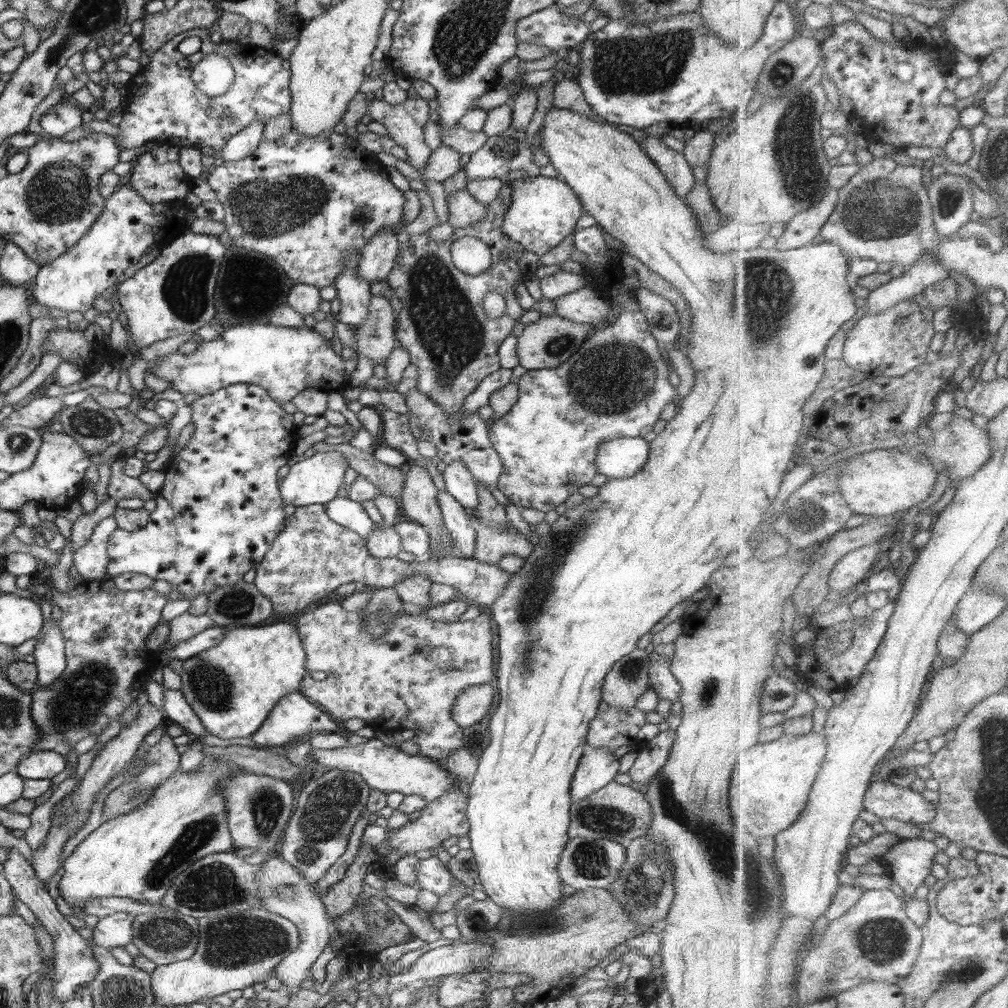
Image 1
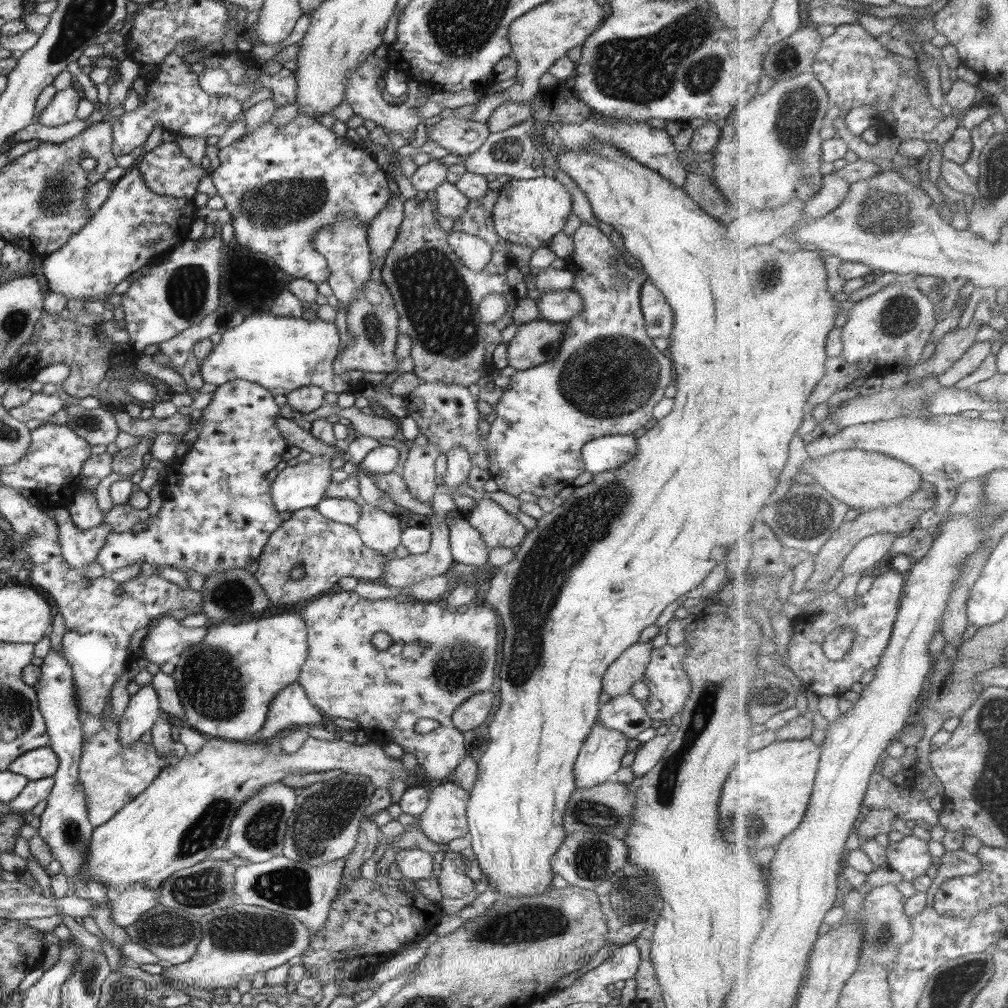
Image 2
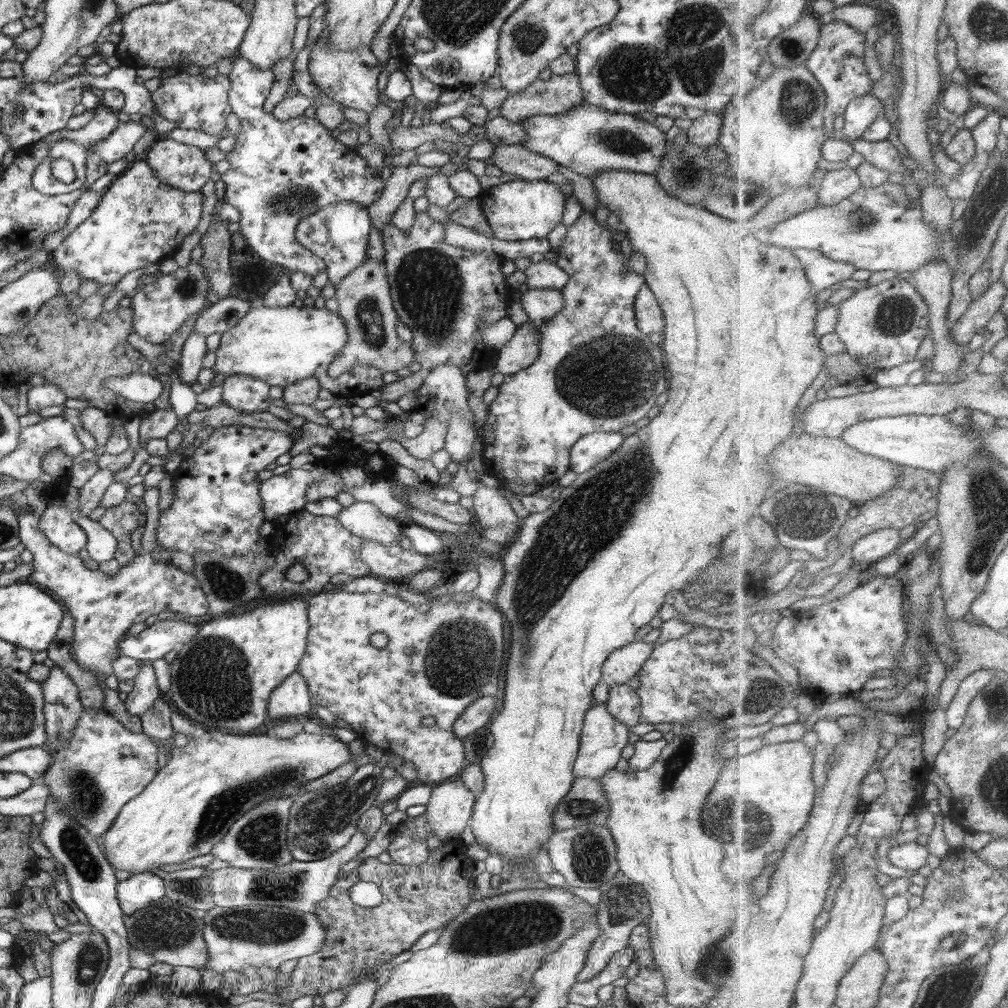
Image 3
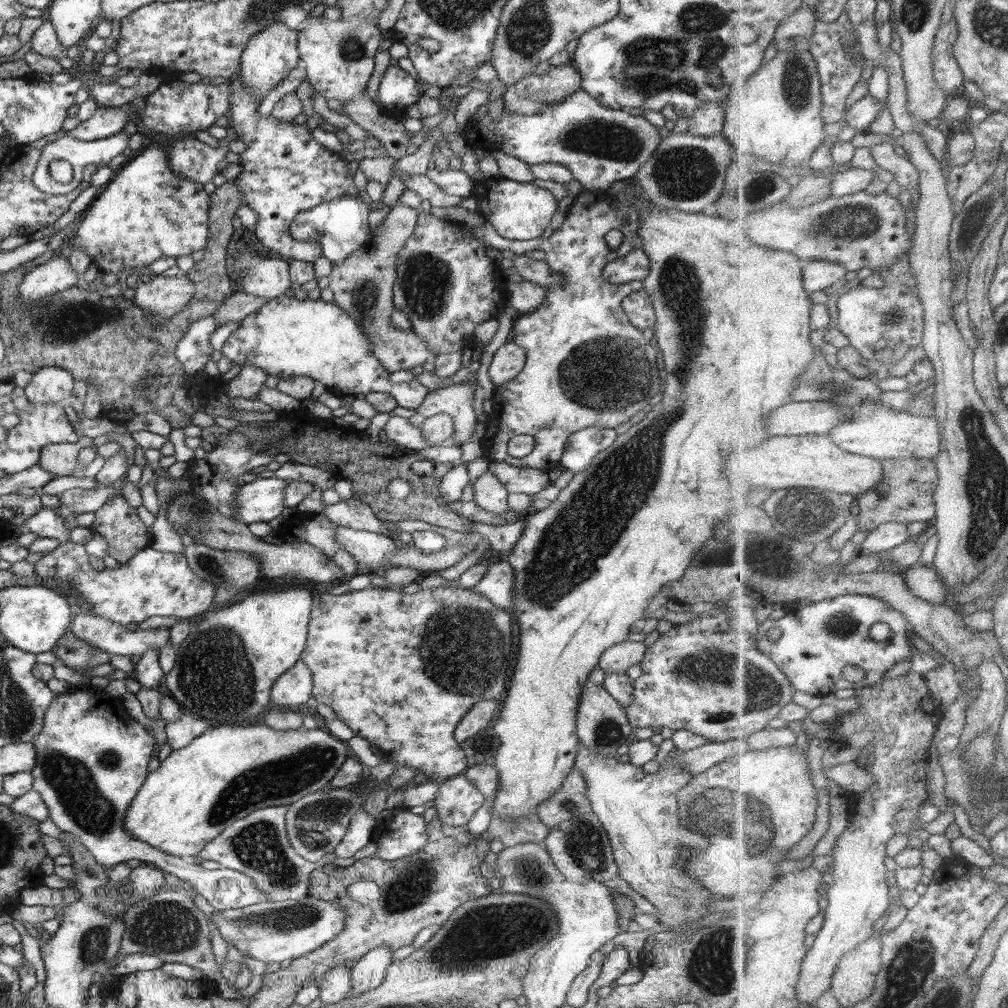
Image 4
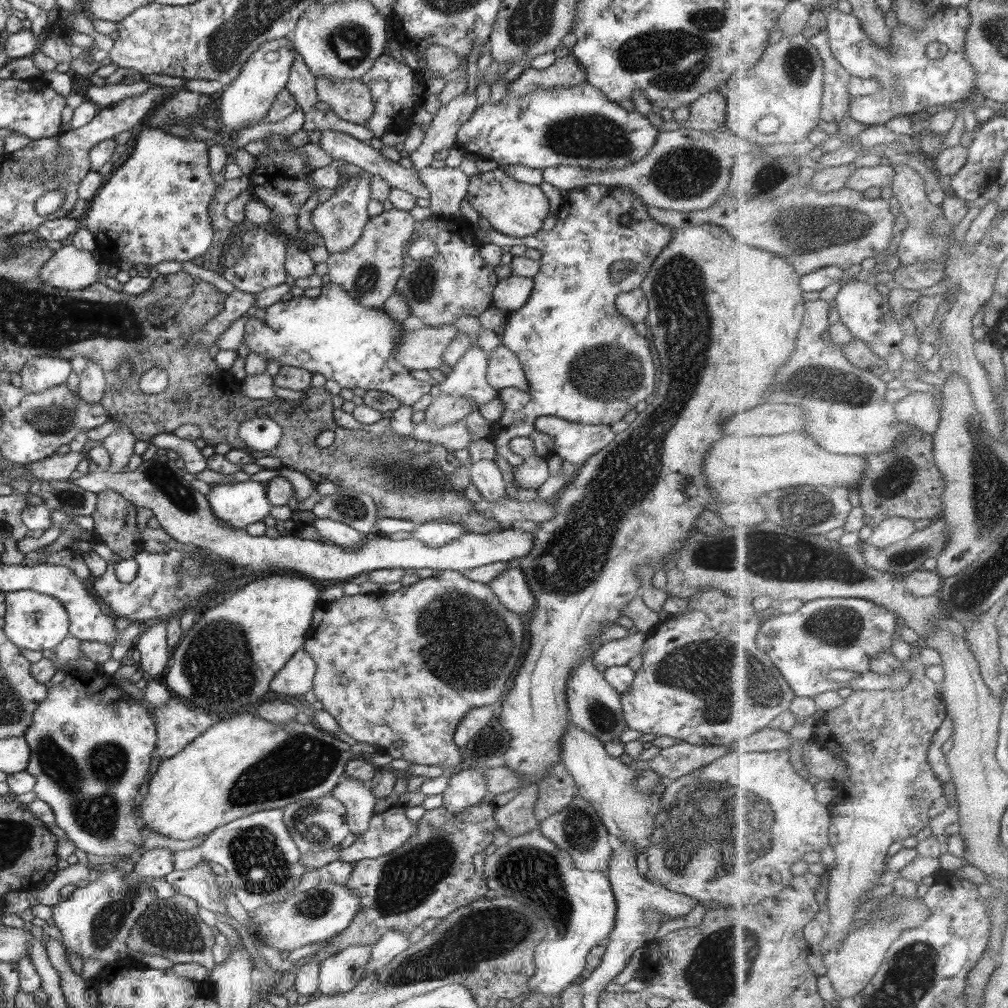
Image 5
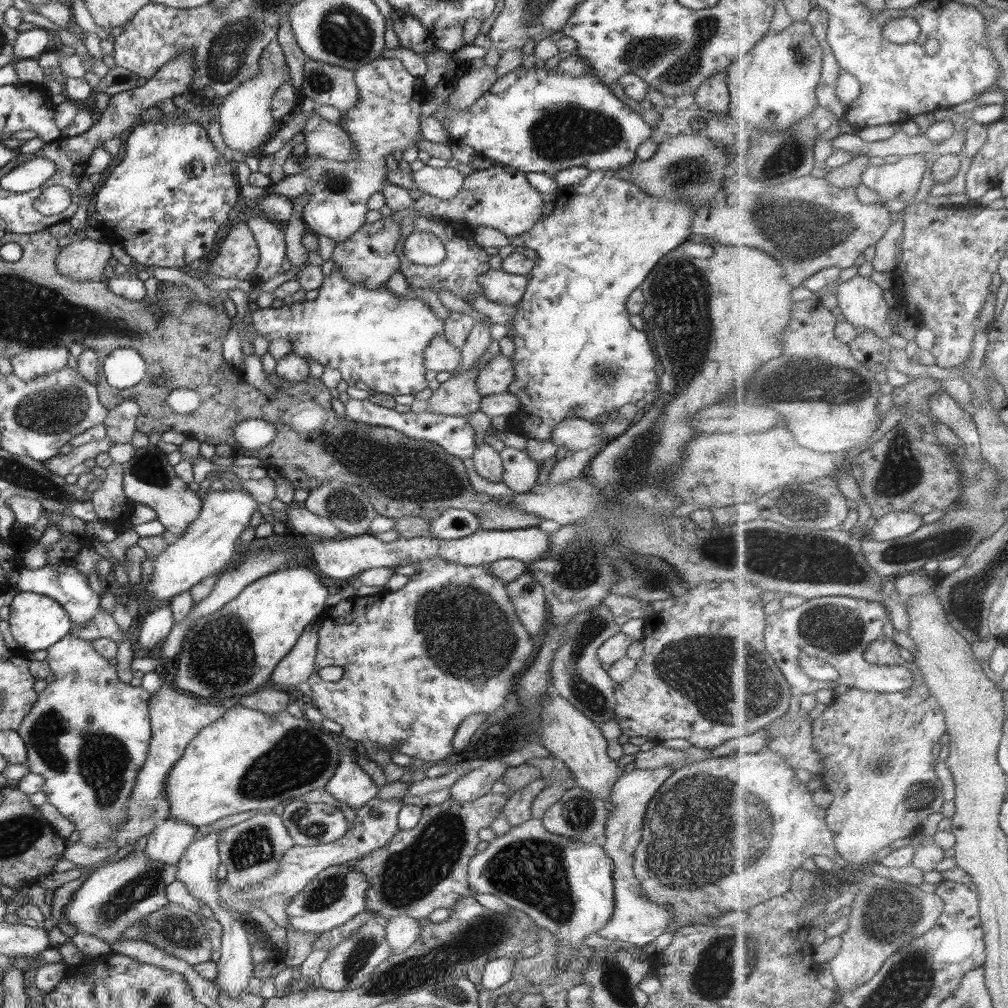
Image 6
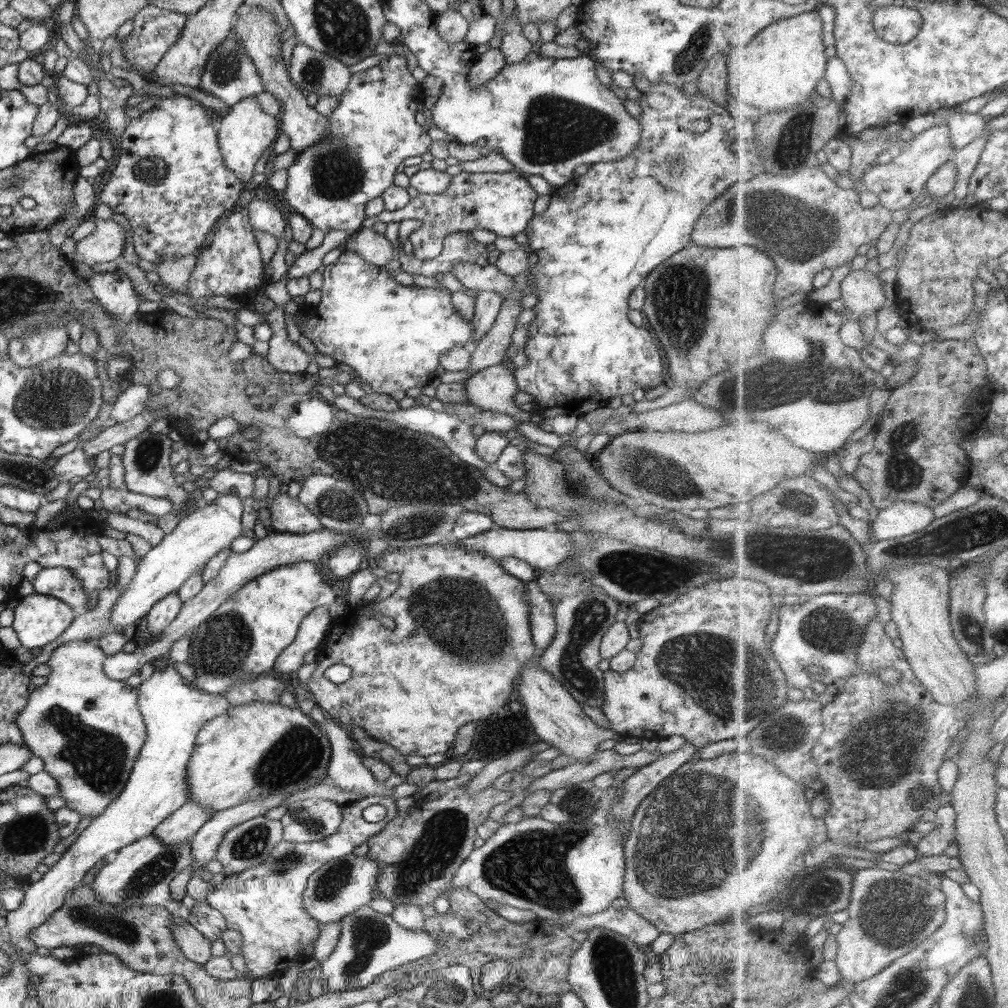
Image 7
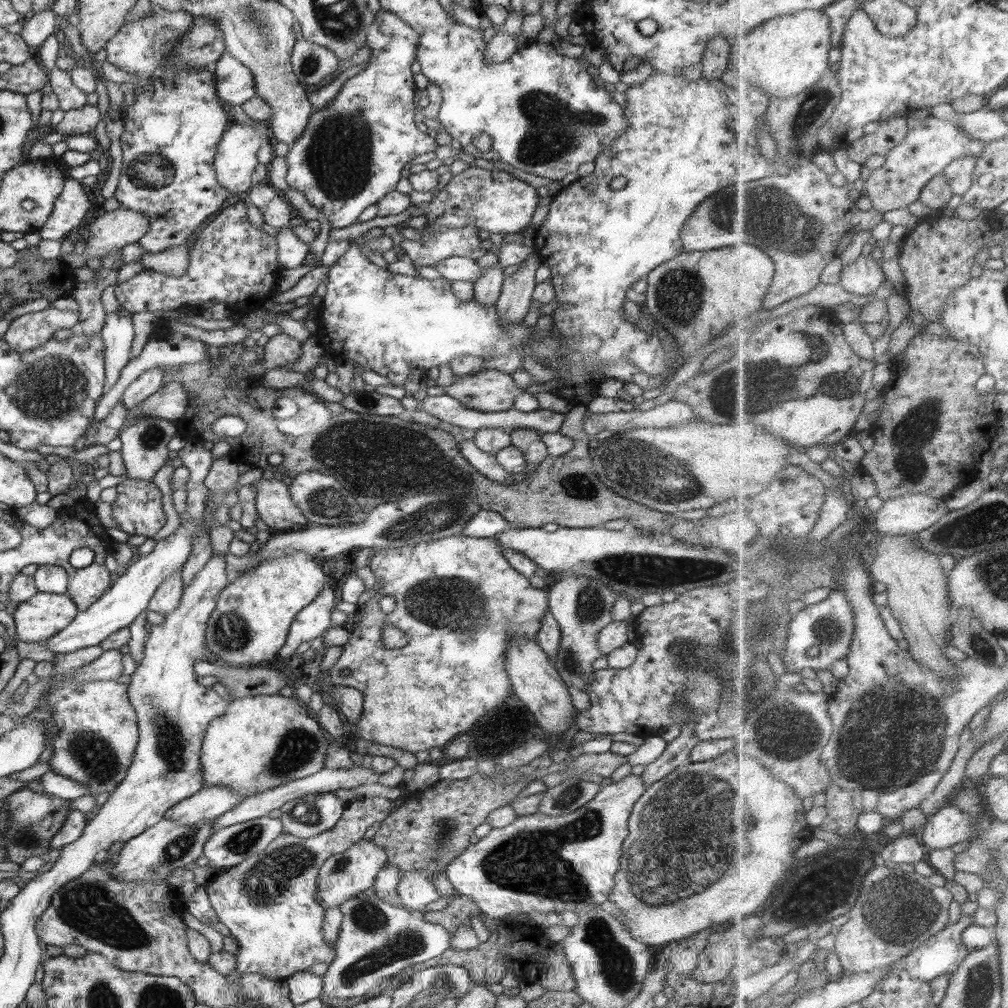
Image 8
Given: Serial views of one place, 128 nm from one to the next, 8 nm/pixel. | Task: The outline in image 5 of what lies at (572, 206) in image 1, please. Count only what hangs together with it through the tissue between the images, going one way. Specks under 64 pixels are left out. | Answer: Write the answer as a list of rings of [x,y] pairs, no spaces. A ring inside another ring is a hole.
[[[502,167],[489,172],[477,172],[470,177],[465,199],[477,210],[479,216],[488,219],[498,232],[524,239],[541,230],[550,210],[549,198],[538,186],[524,184],[510,178]]]

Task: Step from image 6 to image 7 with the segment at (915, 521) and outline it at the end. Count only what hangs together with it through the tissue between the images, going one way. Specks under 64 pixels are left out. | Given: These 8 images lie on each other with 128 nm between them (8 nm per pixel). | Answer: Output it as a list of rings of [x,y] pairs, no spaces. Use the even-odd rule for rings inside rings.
[[[904,501],[880,512],[873,523],[873,535],[877,541],[902,539],[924,532],[936,520],[936,510],[932,507]]]

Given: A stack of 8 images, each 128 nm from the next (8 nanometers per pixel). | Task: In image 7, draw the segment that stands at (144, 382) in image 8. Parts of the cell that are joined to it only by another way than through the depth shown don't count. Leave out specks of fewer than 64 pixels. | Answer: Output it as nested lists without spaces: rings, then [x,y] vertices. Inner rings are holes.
[[[126,384],[112,405],[110,417],[114,418],[118,424],[122,424],[138,416],[145,410],[148,395],[149,390],[145,384]]]

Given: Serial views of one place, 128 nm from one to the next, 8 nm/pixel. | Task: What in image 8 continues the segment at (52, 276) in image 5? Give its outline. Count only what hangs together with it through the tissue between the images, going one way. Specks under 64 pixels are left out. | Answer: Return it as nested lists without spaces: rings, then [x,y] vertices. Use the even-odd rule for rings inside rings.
[[[122,206],[115,211],[98,213],[89,225],[90,236],[85,240],[85,253],[88,257],[103,258],[109,252],[139,241],[149,226],[149,218],[143,212]]]

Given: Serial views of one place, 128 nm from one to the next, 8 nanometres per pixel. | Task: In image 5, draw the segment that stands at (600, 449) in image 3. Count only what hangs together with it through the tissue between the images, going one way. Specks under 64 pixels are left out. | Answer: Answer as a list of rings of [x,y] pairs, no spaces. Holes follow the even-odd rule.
[[[543,416],[539,428],[555,442],[555,454],[577,468],[614,440],[615,434],[606,424],[582,424]]]

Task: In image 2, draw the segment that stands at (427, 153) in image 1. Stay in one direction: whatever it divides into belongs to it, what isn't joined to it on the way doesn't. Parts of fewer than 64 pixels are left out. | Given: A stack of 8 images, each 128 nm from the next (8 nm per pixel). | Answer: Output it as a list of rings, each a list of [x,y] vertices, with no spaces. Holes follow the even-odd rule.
[[[370,56],[368,61],[362,63],[360,67],[356,67],[348,77],[346,77],[346,91],[344,91],[344,102],[355,110],[355,114],[362,116],[365,120],[372,120],[377,125],[386,128],[388,132],[406,138],[411,142],[416,132],[416,126],[420,122],[440,114],[445,108],[460,108],[461,106],[477,104],[482,97],[482,94],[475,91],[455,91],[449,90],[436,90],[432,94],[422,94],[419,90],[418,81],[410,79],[407,82],[408,86],[408,99],[401,105],[388,104],[382,97],[378,89],[378,82],[380,76],[383,76],[388,70],[388,62],[383,59]]]

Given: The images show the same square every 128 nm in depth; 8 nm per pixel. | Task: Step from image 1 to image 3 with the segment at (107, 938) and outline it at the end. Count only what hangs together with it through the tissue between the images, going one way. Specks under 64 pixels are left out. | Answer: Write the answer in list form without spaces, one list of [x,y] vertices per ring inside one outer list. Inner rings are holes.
[[[141,872],[118,881],[117,899],[125,915],[134,914],[156,902],[165,892],[165,884],[155,873]]]

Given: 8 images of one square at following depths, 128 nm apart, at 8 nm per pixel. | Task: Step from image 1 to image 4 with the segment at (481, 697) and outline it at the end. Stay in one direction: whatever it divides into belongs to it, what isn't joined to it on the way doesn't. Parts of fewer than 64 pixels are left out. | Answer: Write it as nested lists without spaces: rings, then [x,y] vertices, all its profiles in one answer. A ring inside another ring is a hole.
[[[496,699],[480,700],[472,705],[472,708],[461,718],[454,731],[454,738],[459,742],[464,742],[470,736],[474,736],[480,730],[484,730],[490,724],[498,710]]]

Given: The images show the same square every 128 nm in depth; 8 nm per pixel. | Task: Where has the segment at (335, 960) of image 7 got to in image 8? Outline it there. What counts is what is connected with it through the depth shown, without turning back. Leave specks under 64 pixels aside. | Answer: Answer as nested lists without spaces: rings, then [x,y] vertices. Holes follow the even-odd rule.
[[[373,886],[361,892],[357,897],[343,902],[339,909],[342,911],[343,919],[338,938],[333,943],[335,960],[328,965],[328,970],[322,978],[322,996],[351,999],[372,995],[372,992],[380,988],[380,984],[384,982],[386,976],[402,972],[412,964],[425,964],[427,960],[440,956],[451,947],[451,934],[441,924],[426,922],[421,914],[406,906],[384,903],[376,896]]]

